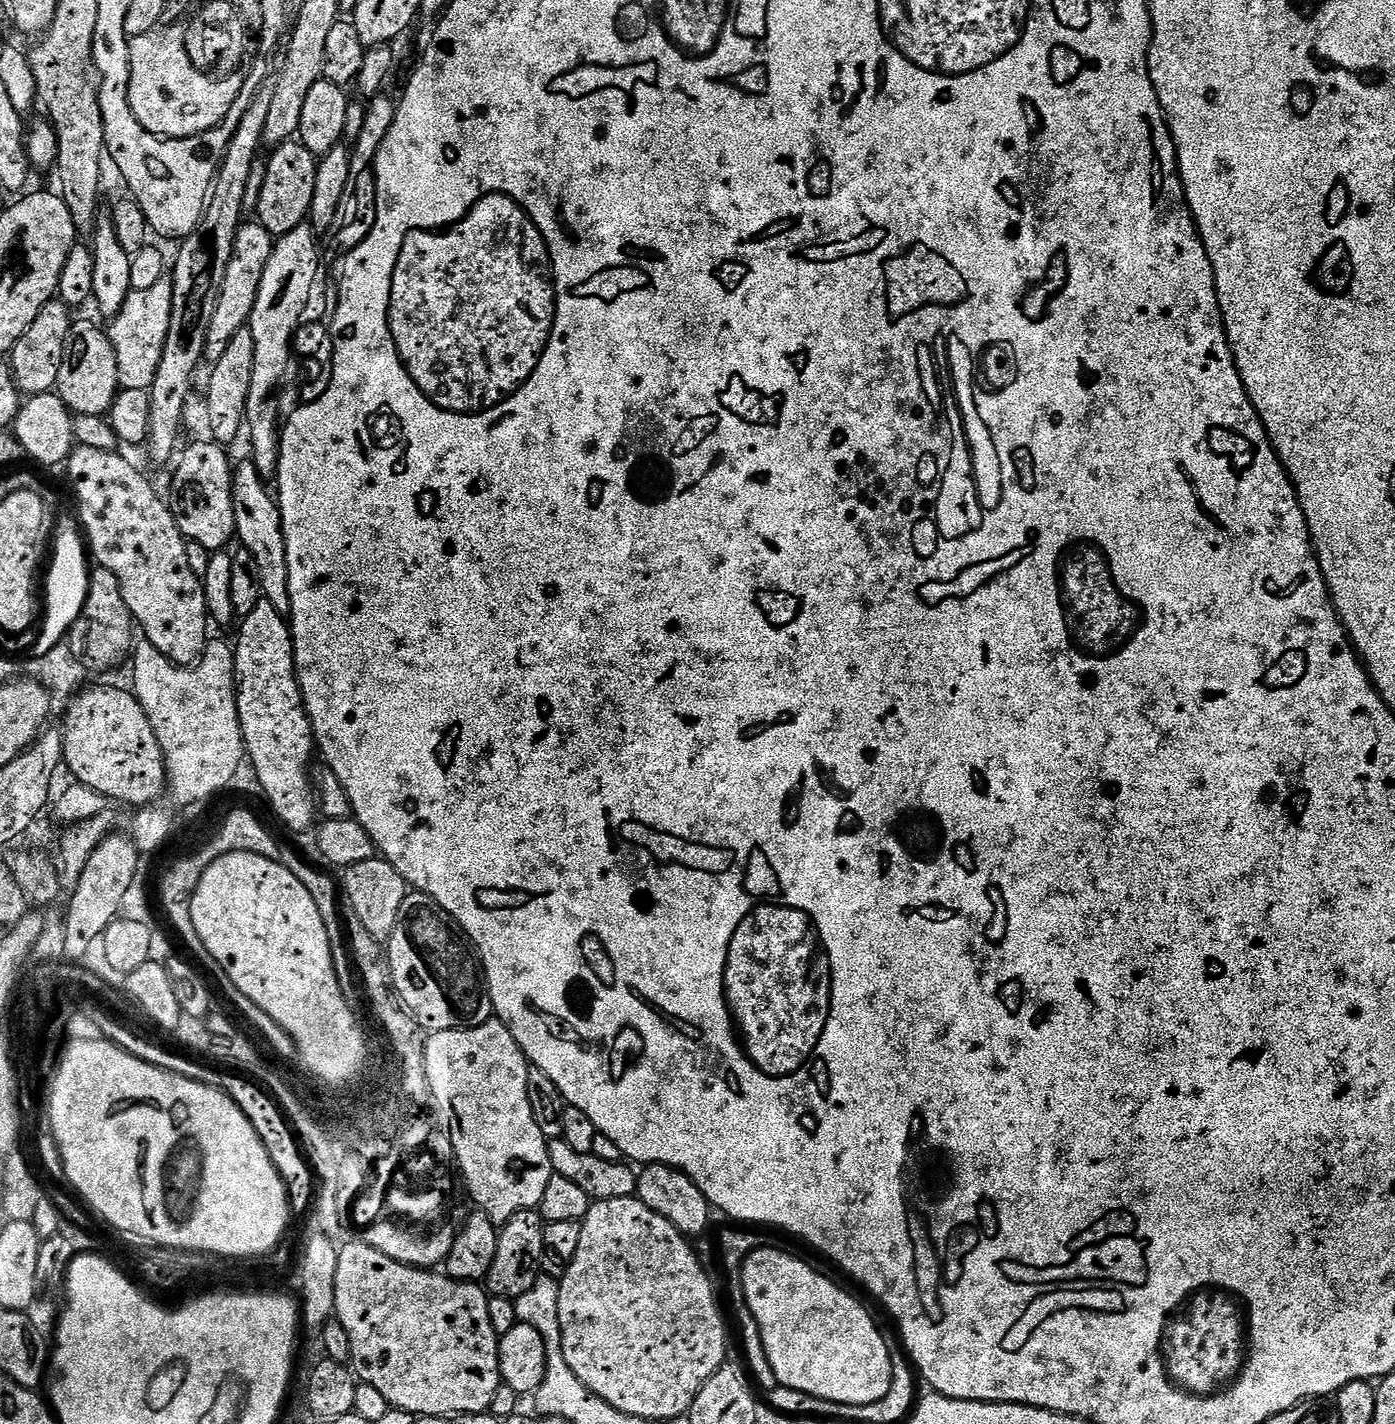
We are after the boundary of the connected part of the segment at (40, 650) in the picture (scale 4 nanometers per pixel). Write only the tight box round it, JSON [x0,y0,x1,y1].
[30,515,90,658]

